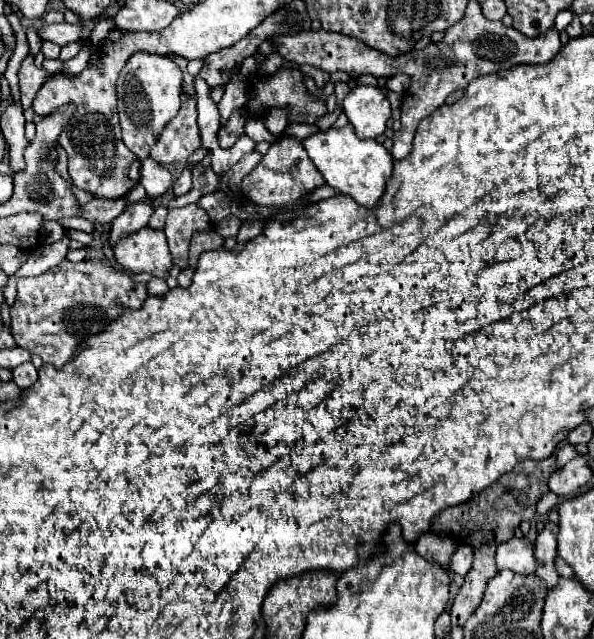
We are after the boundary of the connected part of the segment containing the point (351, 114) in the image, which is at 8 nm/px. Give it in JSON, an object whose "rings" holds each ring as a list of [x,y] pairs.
{"rings":[[[356,86],[344,98],[342,106],[360,138],[376,138],[378,134],[384,134],[390,118],[390,104],[380,88]]]}

